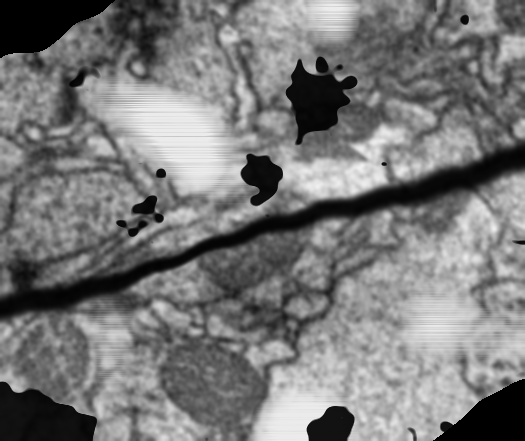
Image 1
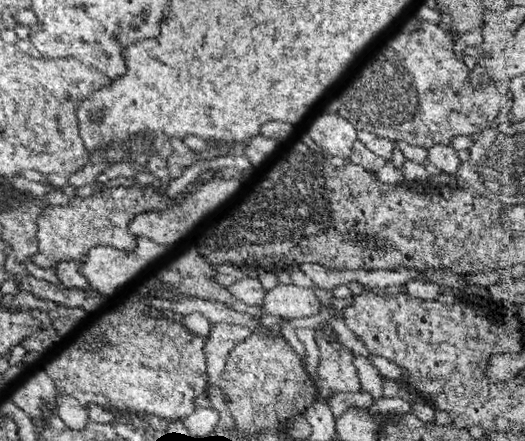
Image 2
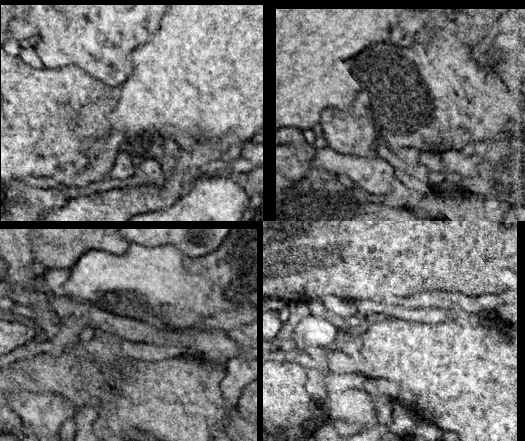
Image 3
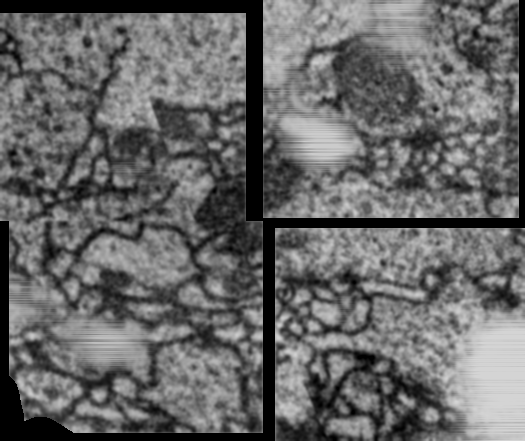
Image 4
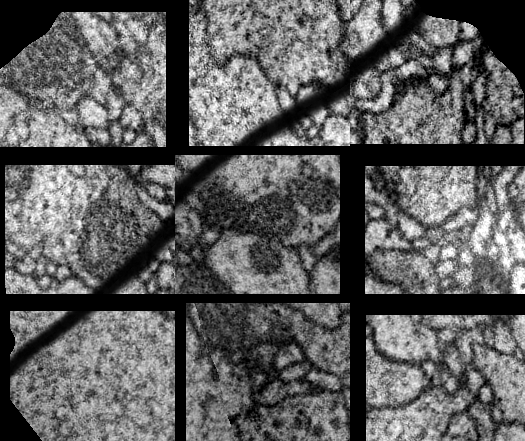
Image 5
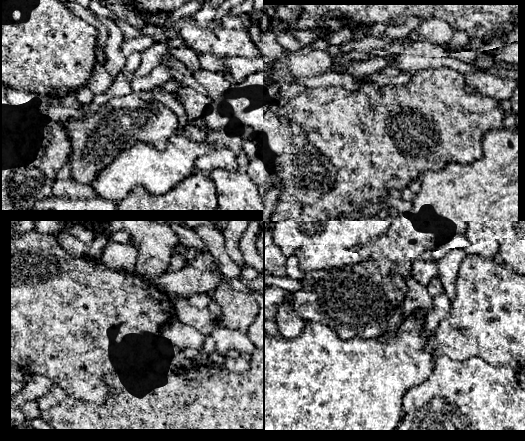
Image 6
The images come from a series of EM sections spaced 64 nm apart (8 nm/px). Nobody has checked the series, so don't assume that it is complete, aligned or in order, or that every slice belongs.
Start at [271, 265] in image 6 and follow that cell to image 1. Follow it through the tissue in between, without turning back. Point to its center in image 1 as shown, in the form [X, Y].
[324, 240]

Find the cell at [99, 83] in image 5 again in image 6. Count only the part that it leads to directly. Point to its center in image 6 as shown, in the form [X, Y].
[266, 43]

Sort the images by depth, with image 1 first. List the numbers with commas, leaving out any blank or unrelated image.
1, 2, 3, 4, 5, 6

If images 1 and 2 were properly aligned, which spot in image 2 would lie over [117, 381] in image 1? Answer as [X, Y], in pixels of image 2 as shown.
[462, 123]

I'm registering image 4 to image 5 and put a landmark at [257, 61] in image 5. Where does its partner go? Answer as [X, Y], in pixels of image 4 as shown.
[412, 289]

